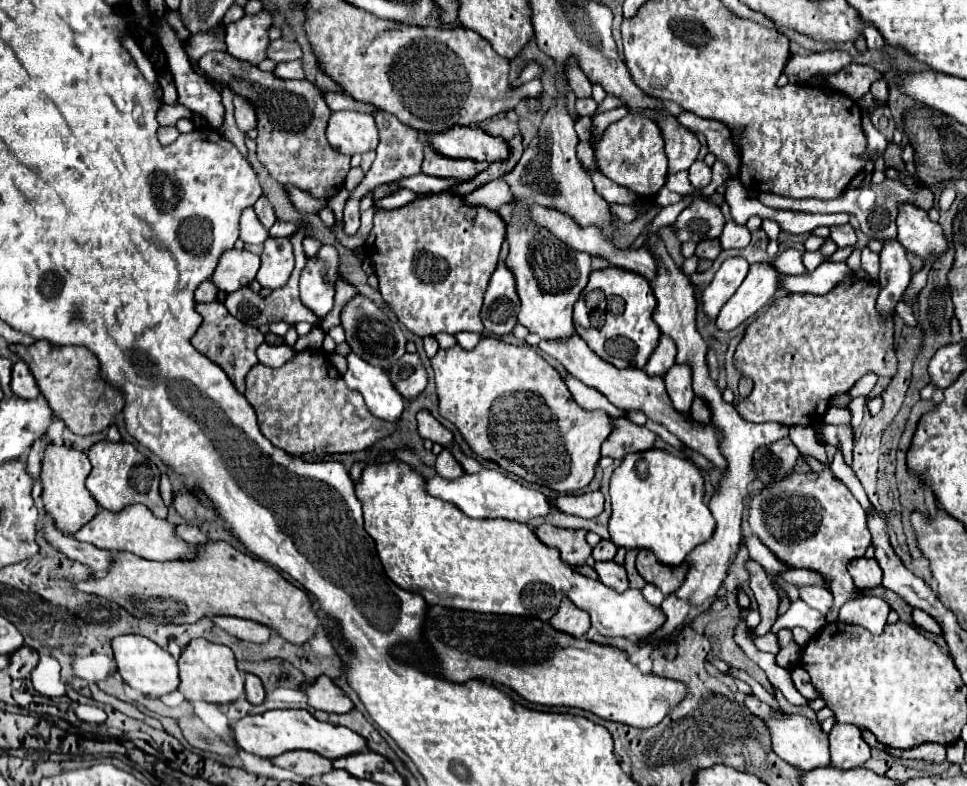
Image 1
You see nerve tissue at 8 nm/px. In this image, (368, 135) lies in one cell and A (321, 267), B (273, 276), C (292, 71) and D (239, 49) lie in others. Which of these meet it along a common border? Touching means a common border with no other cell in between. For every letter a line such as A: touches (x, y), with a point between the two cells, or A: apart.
A: apart
B: apart
C: apart
D: apart

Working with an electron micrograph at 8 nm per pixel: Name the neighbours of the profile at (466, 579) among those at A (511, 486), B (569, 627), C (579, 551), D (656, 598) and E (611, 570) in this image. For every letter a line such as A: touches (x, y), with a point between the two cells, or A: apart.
A: touches (465, 513)
B: touches (575, 605)
C: touches (552, 547)
D: touches (647, 600)
E: touches (612, 587)

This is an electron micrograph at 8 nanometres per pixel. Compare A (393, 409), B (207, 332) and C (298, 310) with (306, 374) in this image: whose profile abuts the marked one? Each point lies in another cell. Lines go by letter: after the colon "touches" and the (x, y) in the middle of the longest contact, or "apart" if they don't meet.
A: touches (365, 402)
B: touches (246, 375)
C: apart

